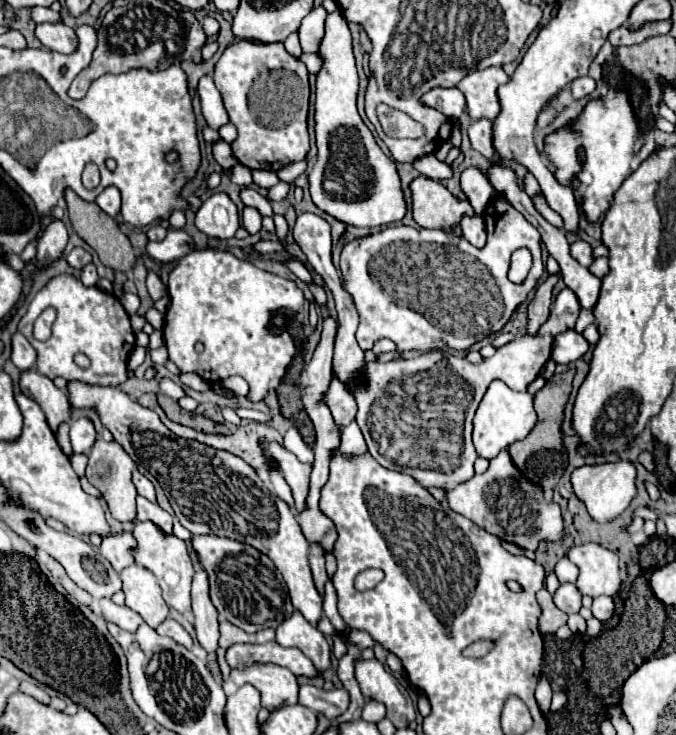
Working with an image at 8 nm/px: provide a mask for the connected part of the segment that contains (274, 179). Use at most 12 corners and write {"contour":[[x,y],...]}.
{"contour":[[252,170],[254,184],[270,188],[280,182],[276,172]]}

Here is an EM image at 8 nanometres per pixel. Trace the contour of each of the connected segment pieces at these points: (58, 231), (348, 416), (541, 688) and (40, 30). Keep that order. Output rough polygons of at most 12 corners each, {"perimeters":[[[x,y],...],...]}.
{"perimeters":[[[52,220],[38,240],[38,268],[62,256],[68,230]],[[332,378],[322,402],[334,420],[348,422],[356,412],[356,400]],[[546,678],[536,686],[536,702],[548,714],[552,690]],[[38,24],[36,38],[54,52],[72,54],[76,34],[66,24]]]}

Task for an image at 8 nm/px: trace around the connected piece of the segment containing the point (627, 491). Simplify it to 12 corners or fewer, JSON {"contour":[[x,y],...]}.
{"contour":[[630,462],[582,466],[572,486],[608,522],[636,494]]}

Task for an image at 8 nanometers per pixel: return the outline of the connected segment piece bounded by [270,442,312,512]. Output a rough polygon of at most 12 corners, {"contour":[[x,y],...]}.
{"contour":[[272,442],[270,454],[292,488],[296,512],[304,508],[310,464]]}

